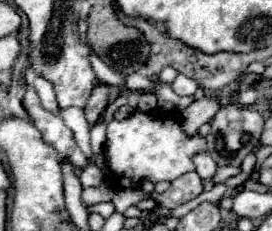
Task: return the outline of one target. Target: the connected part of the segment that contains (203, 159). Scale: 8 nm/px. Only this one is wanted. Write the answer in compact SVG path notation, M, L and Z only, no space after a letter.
M200 152L192 158L194 166L196 166L196 172L200 178L212 178L214 172L216 172L216 162L212 160L212 156L208 152Z

